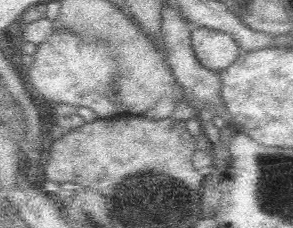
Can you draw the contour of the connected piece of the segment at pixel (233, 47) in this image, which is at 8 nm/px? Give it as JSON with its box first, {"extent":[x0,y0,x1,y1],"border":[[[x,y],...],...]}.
{"extent":[192,26,241,70],"border":[[[205,26],[192,27],[192,48],[204,68],[224,70],[241,53],[241,48],[232,35]]]}

